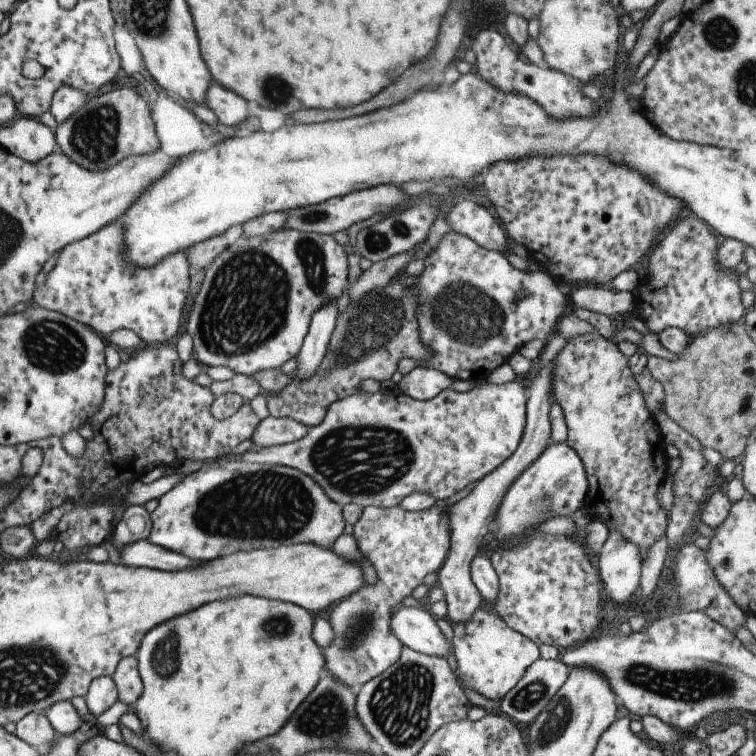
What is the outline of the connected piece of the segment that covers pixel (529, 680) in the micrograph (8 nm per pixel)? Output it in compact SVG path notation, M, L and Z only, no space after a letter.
M537 657L527 668L523 676L513 685L513 688L500 700L499 710L514 723L530 724L532 720L547 706L549 699L561 688L569 668L556 659L541 659Z

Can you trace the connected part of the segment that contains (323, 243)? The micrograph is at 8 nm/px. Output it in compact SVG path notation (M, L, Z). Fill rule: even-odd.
M282 228L270 233L257 234L256 236L241 236L231 245L224 247L215 260L211 262L205 269L205 276L199 291L193 300L191 310L187 322L185 322L185 332L191 336L192 340L192 357L197 362L203 364L203 367L225 366L229 368L235 375L241 374L250 376L261 370L269 370L269 368L279 368L289 358L295 358L300 349L303 338L308 332L309 318L315 310L319 310L321 306L325 306L327 302L337 300L347 289L347 255L342 246L337 244L331 235L315 234L315 232L297 232L293 228Z

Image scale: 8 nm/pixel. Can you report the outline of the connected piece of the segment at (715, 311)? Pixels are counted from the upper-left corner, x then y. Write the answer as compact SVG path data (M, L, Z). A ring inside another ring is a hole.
M692 214L679 217L676 224L670 228L670 230L660 239L660 241L651 248L651 254L647 260L647 275L643 277L643 280L638 281L635 288L637 291L631 293L631 300L633 300L633 309L637 312L637 318L642 321L642 323L650 330L651 332L657 333L664 331L665 328L678 328L681 332L684 332L688 337L692 338L693 336L700 335L709 329L715 328L717 326L723 326L724 324L733 324L733 322L740 322L743 314L745 314L745 309L741 305L741 294L742 290L738 286L738 280L740 274L735 271L735 268L723 268L717 264L717 249L721 238L716 234L710 232L709 227L701 223L701 221Z

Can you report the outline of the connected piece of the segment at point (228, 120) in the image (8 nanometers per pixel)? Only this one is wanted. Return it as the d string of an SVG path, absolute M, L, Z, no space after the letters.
M213 79L205 92L205 106L214 114L217 122L225 126L241 124L250 115L247 102L241 96L235 96Z

